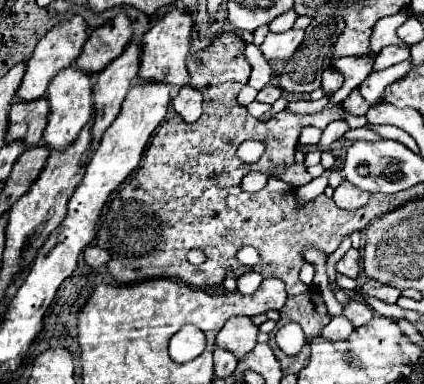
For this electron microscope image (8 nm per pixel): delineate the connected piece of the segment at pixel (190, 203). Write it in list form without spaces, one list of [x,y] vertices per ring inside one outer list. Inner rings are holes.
[[[228,31],[218,35],[206,49],[188,57],[190,85],[204,95],[204,113],[192,125],[182,123],[176,115],[156,129],[138,171],[134,171],[132,179],[112,195],[112,201],[104,209],[104,215],[116,213],[114,221],[118,223],[122,221],[120,215],[126,215],[124,219],[138,215],[140,223],[130,223],[128,229],[118,229],[110,219],[104,219],[100,223],[96,245],[110,249],[112,259],[108,269],[122,283],[168,277],[196,287],[220,285],[228,269],[242,275],[246,267],[234,257],[240,247],[252,245],[260,253],[254,271],[260,271],[264,277],[278,277],[286,283],[288,301],[280,311],[280,321],[328,321],[328,311],[320,291],[314,285],[306,287],[298,279],[298,271],[304,263],[300,251],[308,245],[322,251],[336,251],[346,235],[362,231],[378,215],[400,207],[404,203],[400,199],[404,199],[406,191],[398,195],[372,193],[370,201],[354,211],[336,207],[326,195],[296,209],[294,189],[270,175],[276,167],[288,167],[294,163],[294,151],[304,127],[315,126],[324,130],[332,121],[344,119],[344,107],[328,103],[318,113],[292,113],[284,109],[268,123],[254,119],[246,107],[236,103],[236,95],[242,85],[248,83],[252,69],[246,61],[244,47],[244,39],[238,33]],[[246,139],[260,139],[266,143],[266,151],[256,163],[242,163],[236,157],[238,145]],[[248,171],[268,175],[266,187],[258,193],[246,193],[240,189],[242,177]],[[210,175],[218,175],[218,181],[210,181]],[[190,249],[202,249],[206,253],[206,263],[200,267],[190,265],[186,261]]]

